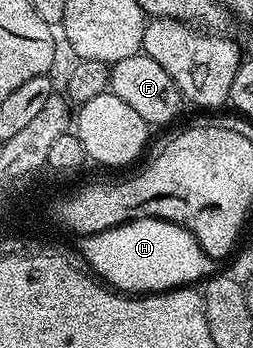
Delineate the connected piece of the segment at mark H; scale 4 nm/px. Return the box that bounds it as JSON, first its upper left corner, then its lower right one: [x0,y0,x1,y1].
[78,219,217,293]

